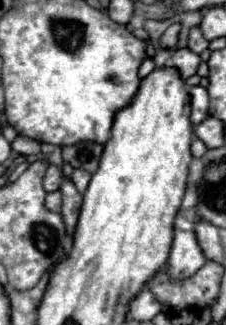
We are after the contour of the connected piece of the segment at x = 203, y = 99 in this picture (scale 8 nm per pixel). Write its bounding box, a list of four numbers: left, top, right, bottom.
[191,86,209,124]

